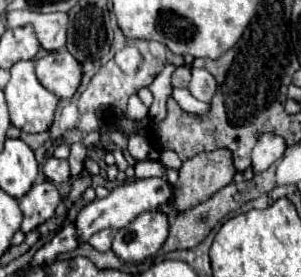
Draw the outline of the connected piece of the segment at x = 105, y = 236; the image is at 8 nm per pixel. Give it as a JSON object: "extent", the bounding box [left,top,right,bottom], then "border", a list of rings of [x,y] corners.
{"extent":[90,230,112,252],"border":[[[100,230],[98,234],[94,234],[90,240],[92,248],[96,248],[98,252],[106,252],[110,250],[110,244],[112,244],[112,230]]]}

